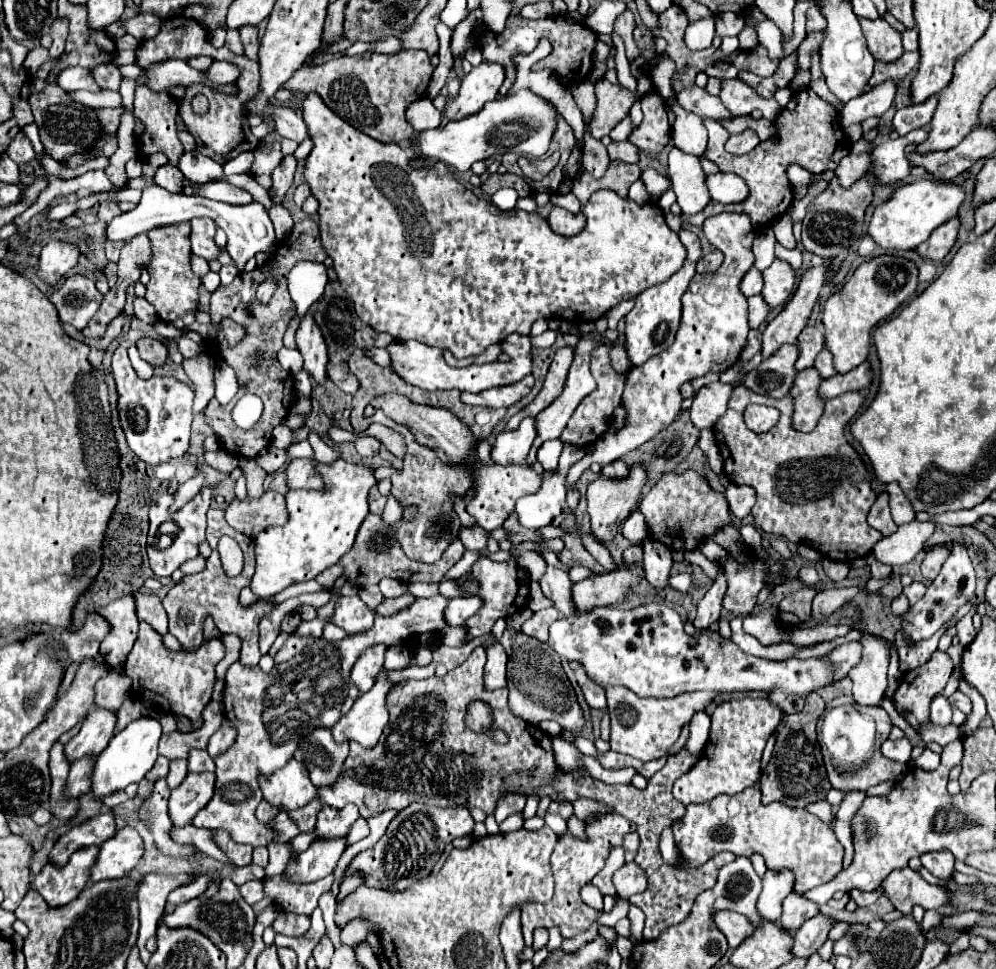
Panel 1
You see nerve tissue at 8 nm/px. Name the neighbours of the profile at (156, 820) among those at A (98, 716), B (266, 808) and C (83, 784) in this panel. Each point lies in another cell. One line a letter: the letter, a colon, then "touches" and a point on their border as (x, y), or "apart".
A: apart
B: apart
C: apart

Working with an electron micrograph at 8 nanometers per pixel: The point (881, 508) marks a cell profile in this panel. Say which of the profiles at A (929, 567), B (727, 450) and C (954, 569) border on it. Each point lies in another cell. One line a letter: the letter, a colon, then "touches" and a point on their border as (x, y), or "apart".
A: apart
B: touches (869, 523)
C: apart

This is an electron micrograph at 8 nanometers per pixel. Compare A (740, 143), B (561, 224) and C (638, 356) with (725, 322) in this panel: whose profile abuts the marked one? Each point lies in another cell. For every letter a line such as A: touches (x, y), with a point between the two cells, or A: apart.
A: apart
B: apart
C: touches (677, 329)

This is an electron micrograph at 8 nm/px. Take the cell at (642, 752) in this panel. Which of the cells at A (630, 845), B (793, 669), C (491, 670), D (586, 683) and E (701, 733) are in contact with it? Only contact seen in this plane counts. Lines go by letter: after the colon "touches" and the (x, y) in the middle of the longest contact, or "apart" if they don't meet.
A: apart
B: touches (659, 697)
C: apart
D: touches (605, 696)
E: touches (693, 714)

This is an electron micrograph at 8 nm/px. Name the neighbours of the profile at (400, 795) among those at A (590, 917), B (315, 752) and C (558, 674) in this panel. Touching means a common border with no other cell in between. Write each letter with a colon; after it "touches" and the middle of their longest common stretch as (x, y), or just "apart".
A: touches (627, 819)
B: touches (341, 771)
C: touches (516, 713)

